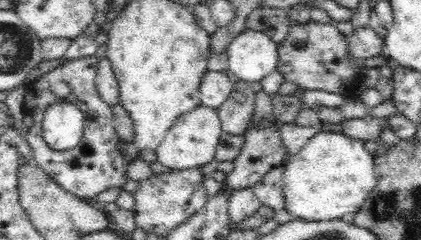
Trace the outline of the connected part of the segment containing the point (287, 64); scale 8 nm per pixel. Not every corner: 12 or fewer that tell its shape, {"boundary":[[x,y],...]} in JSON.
{"boundary":[[293,21],[276,70],[303,90],[358,91],[335,24]]}

